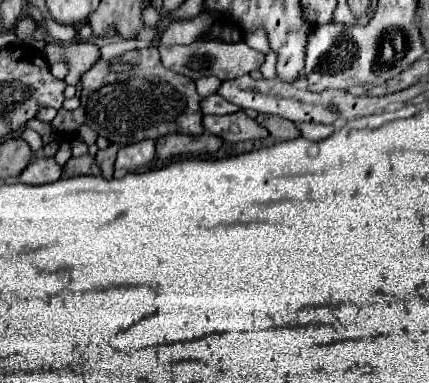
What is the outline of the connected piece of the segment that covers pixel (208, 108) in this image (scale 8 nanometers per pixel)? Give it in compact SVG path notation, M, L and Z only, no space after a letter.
M214 94L210 98L204 98L202 100L202 112L204 114L234 114L238 112L240 108L238 106L232 106L230 102L226 102L222 96Z

